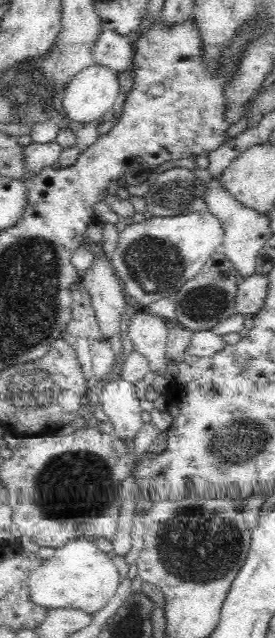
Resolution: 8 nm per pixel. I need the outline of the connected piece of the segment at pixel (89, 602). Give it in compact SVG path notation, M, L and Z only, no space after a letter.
M75 536L55 548L53 556L32 571L29 578L30 599L47 610L72 608L93 614L116 595L121 581L113 559L97 547L96 540L87 536Z

